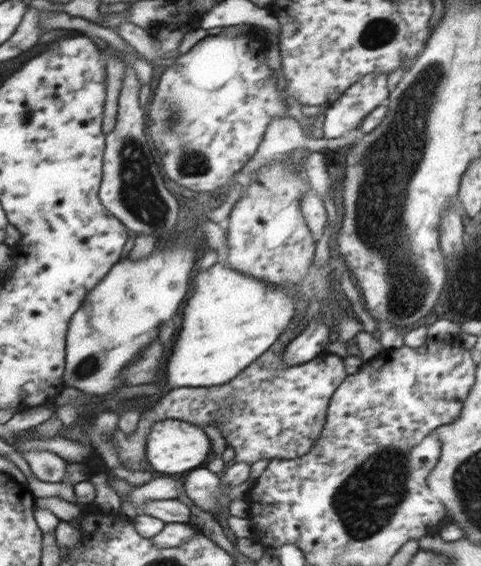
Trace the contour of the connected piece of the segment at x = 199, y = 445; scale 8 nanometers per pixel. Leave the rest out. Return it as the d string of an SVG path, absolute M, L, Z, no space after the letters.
M165 419L155 422L151 433L147 436L147 459L153 465L155 471L167 473L169 476L184 475L195 468L201 467L207 453L212 449L209 437L203 433L203 429L189 425L185 421L177 419Z

